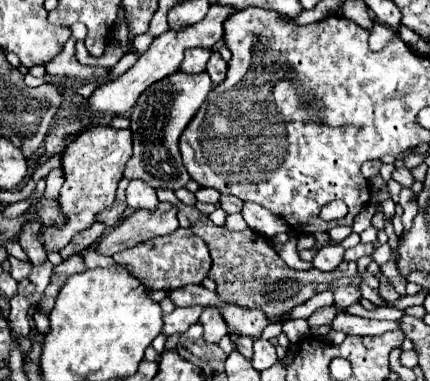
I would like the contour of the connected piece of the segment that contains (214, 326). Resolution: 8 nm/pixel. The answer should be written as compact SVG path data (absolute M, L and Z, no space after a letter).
M214 306L204 308L204 312L200 316L200 322L204 326L204 340L206 342L216 342L218 344L228 334L228 326L224 322L224 316Z

